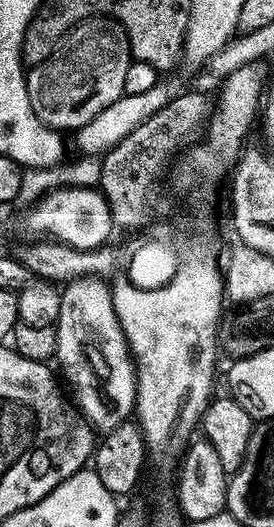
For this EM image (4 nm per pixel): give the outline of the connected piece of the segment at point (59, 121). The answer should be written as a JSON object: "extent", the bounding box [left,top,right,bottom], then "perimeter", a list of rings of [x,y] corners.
{"extent":[25,16,133,131],"perimeter":[[[108,16],[82,20],[64,32],[58,41],[53,54],[28,70],[25,88],[32,111],[45,127],[76,131],[124,94],[127,69],[133,62],[132,51],[125,26],[110,21]]]}

